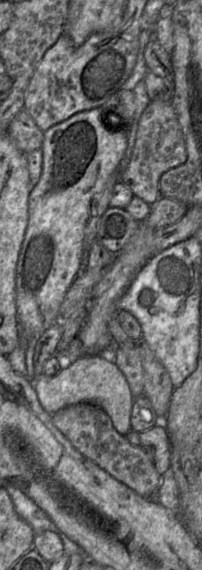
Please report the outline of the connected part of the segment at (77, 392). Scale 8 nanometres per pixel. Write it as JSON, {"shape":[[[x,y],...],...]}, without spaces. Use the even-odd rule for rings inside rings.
{"shape":[[[109,353],[80,357],[66,364],[66,367],[54,376],[42,373],[29,380],[35,388],[41,406],[51,415],[70,405],[91,403],[108,414],[118,433],[126,436],[132,430],[131,412],[134,397],[124,374]]]}

